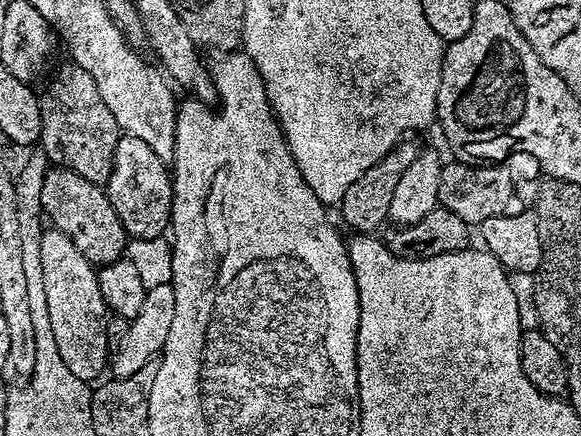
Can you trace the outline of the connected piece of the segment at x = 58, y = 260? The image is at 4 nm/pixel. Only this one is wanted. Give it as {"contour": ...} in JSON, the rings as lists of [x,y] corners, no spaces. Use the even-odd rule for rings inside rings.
{"contour":[[[46,229],[40,240],[40,265],[44,269],[44,294],[48,300],[48,321],[52,321],[52,337],[56,337],[56,349],[60,349],[60,361],[68,370],[88,385],[101,380],[108,371],[112,350],[108,343],[107,303],[101,295],[98,271],[72,245],[62,231]]]}

